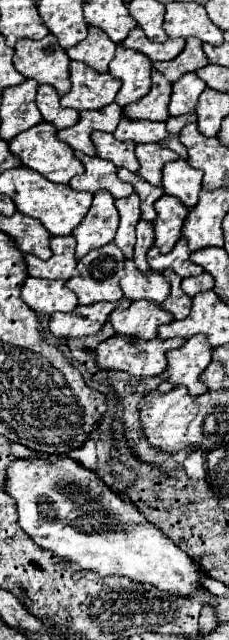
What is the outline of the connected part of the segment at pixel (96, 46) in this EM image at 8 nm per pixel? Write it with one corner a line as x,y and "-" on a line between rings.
90,27
88,37
80,41
80,45
68,49
66,53
72,61
82,61
94,71
106,73
108,63
114,59
114,51
116,51
116,43
98,27

